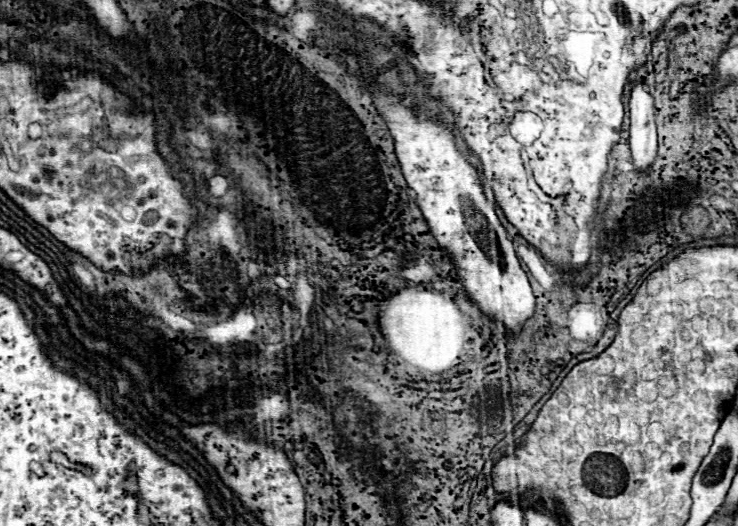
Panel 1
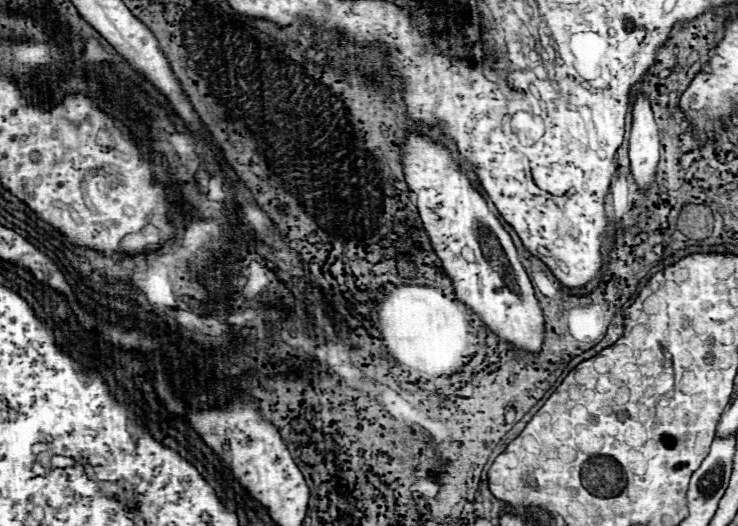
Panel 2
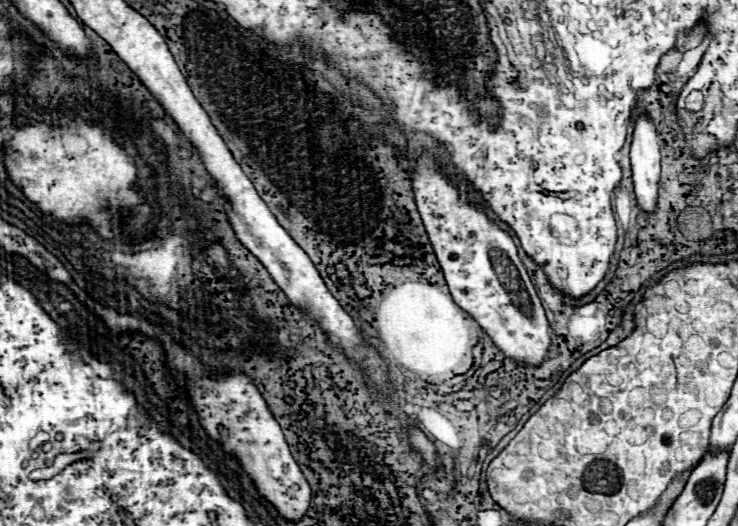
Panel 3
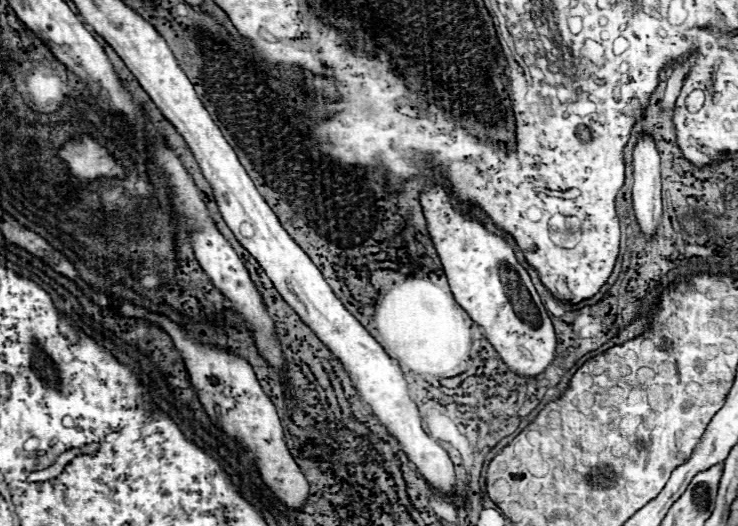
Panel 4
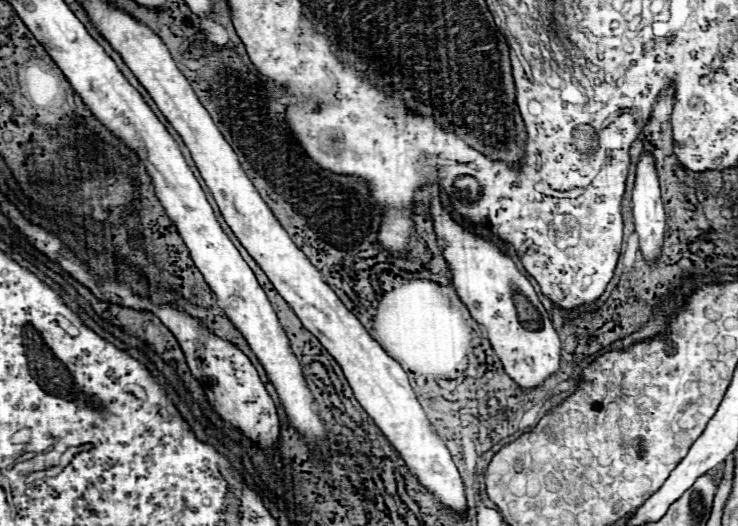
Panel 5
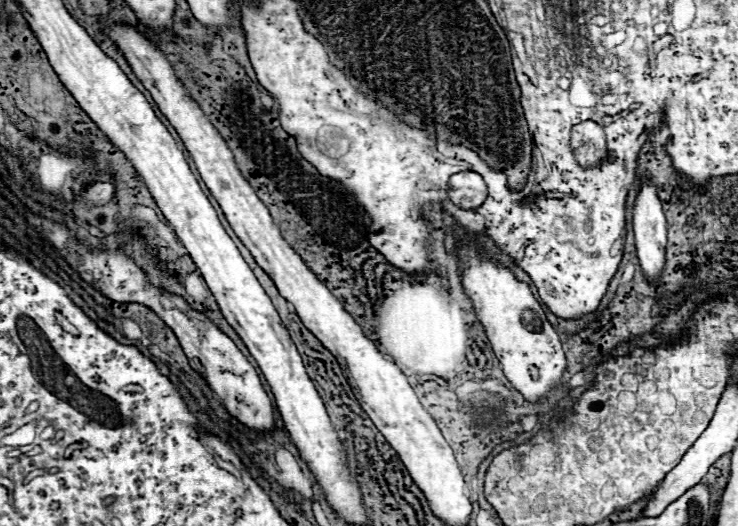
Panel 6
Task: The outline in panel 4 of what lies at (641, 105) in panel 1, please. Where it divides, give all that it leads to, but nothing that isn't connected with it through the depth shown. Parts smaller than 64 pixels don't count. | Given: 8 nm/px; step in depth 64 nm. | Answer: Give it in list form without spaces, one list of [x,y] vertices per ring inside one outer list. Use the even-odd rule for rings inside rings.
[[[644,134],[634,148],[634,214],[646,238],[654,238],[662,222],[660,198],[660,156],[648,134]]]

